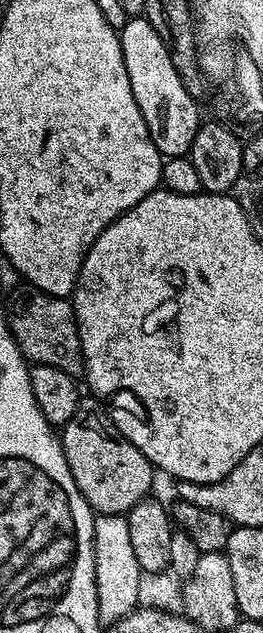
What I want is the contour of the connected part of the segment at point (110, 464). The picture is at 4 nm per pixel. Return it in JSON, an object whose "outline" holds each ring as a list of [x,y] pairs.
{"outline":[[[82,399],[75,414],[60,429],[61,449],[67,458],[71,478],[94,513],[102,516],[128,514],[140,500],[150,495],[155,469],[153,463],[111,422],[102,401]]]}

